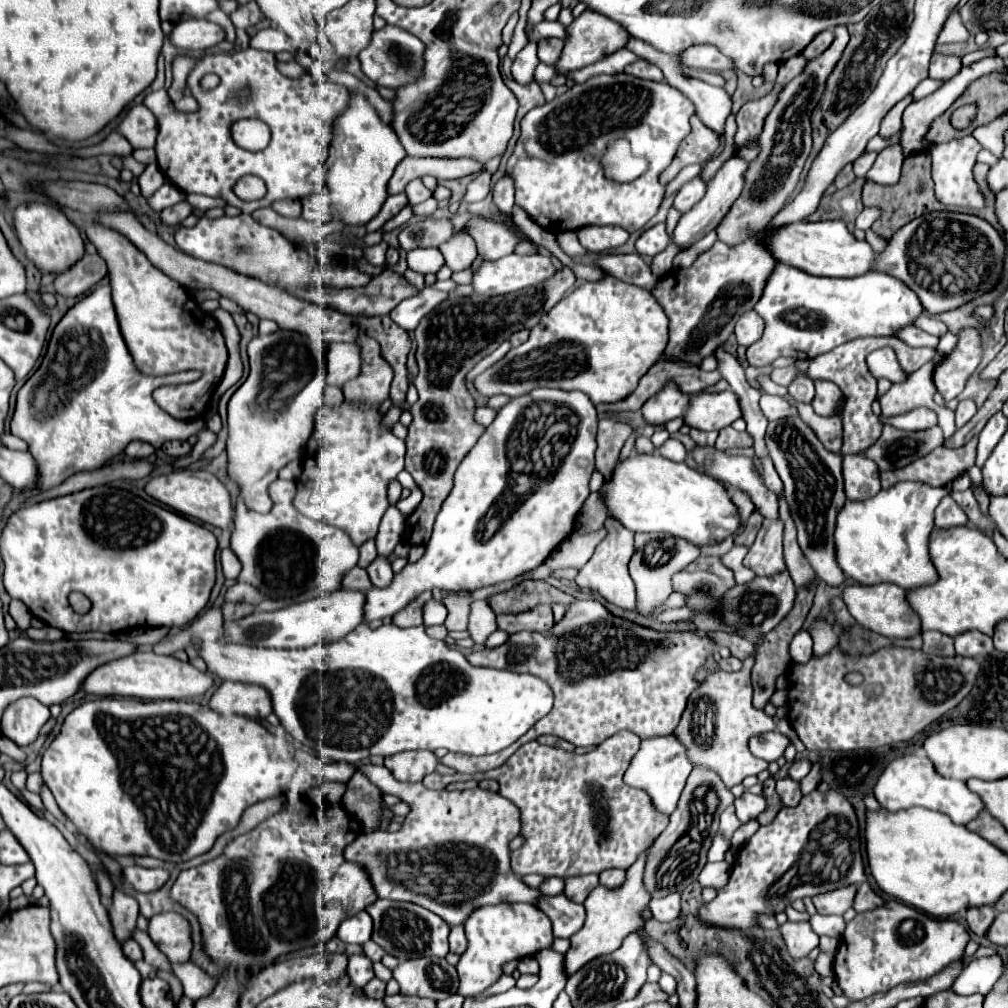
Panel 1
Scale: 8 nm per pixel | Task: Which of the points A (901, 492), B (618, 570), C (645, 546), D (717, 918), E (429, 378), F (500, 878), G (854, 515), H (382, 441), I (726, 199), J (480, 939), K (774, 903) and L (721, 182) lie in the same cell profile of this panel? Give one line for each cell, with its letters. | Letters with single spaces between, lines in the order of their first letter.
A G
B
C
D K
E
F
H
I L
J

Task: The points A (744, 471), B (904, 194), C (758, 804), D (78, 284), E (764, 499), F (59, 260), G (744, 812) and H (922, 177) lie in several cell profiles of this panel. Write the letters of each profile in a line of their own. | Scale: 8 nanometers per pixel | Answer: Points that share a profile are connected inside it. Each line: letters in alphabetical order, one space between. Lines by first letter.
A E
B H
C G
D
F

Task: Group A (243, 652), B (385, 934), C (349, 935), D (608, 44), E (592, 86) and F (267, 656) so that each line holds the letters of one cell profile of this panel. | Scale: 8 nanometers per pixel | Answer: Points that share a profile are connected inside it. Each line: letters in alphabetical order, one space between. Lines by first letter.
A F
B
C
D
E

